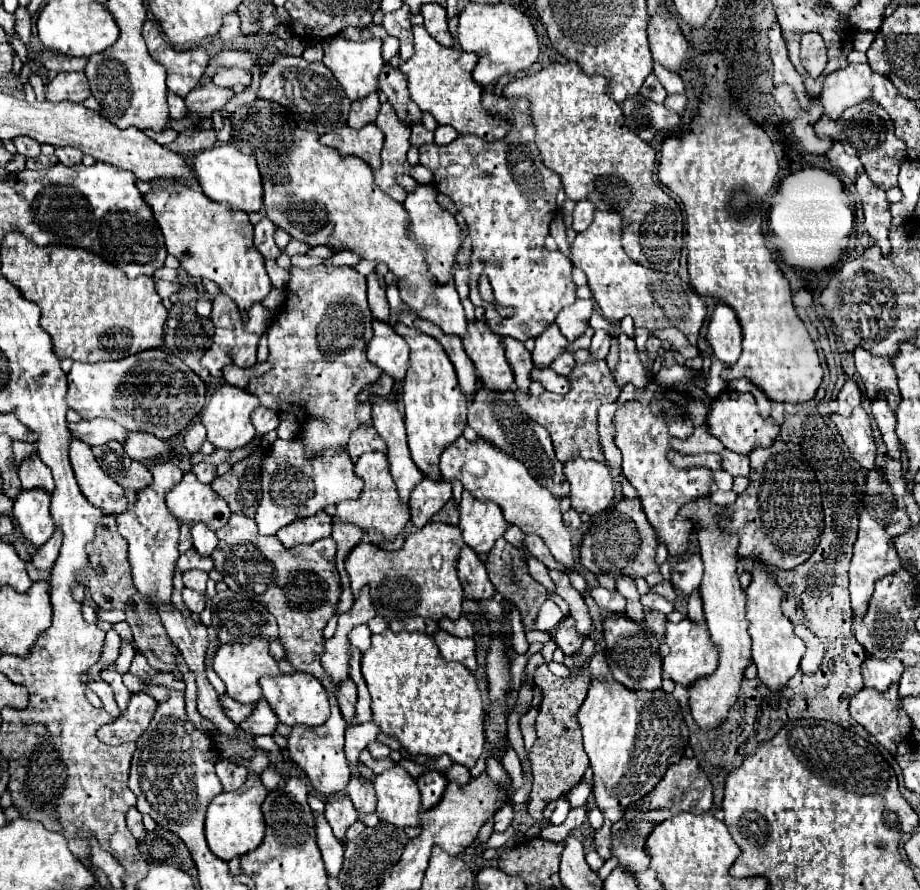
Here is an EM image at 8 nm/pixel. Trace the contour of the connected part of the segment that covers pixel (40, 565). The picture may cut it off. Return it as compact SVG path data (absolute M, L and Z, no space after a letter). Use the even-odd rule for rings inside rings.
M53 532L53 536L49 538L49 542L39 548L33 556L33 566L37 570L51 570L55 560L57 560L57 554L59 554L59 544L61 544L63 536L59 536L59 532Z

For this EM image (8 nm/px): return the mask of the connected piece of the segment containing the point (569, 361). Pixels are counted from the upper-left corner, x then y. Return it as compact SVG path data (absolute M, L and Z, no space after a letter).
M563 352L553 364L551 364L551 368L555 370L555 372L559 372L559 374L571 374L571 368L575 368L575 358L573 358L573 354L569 354L569 352Z

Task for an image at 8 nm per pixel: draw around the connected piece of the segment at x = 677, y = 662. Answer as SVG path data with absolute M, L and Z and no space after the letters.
M683 618L681 622L673 624L667 622L667 632L665 632L665 642L671 648L671 654L663 658L663 676L671 678L677 684L691 686L697 678L709 676L717 670L717 660L719 660L719 648L711 644L711 634L705 626L705 622L691 622L689 618Z

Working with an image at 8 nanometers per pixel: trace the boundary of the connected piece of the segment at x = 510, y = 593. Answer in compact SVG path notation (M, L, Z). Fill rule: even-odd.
M499 538L495 542L495 546L493 546L493 550L489 552L485 566L487 566L487 574L489 574L489 580L493 582L495 590L505 600L509 600L511 604L515 604L517 610L521 612L523 626L527 630L537 630L535 628L535 620L537 620L537 614L539 614L541 604L547 600L547 590L529 576L529 570L527 570L527 562L523 558L523 552L517 550L513 544L509 544L505 538Z

